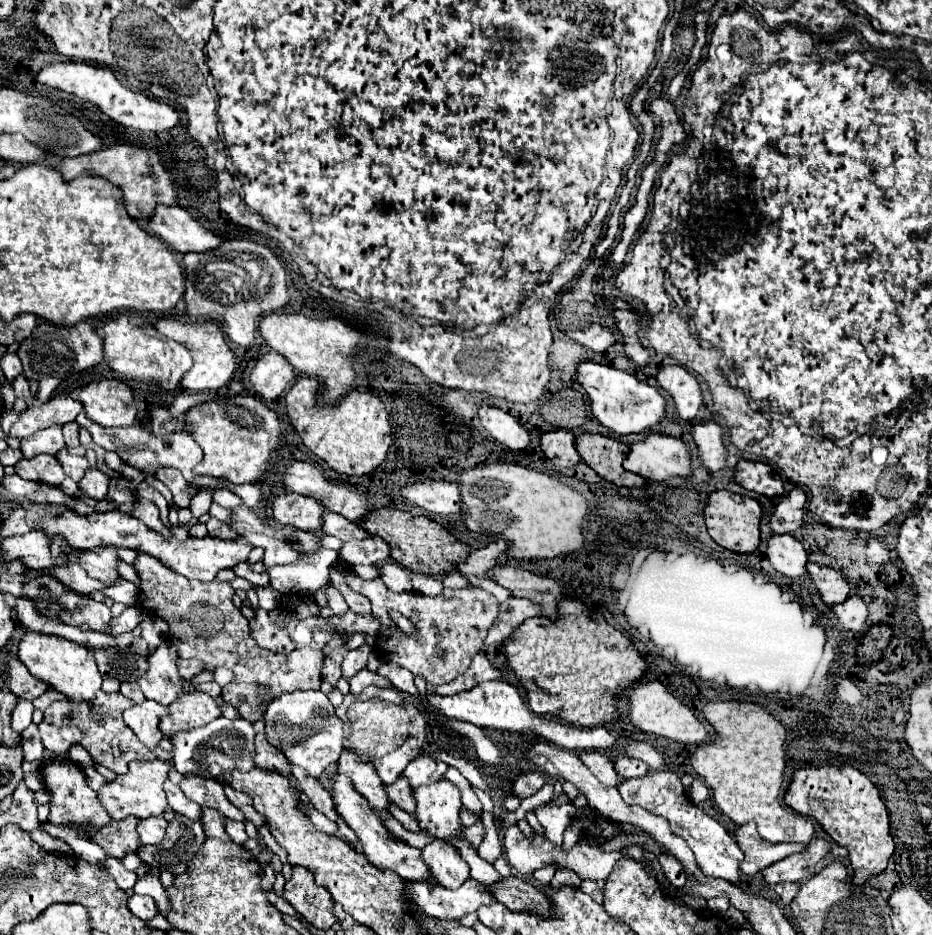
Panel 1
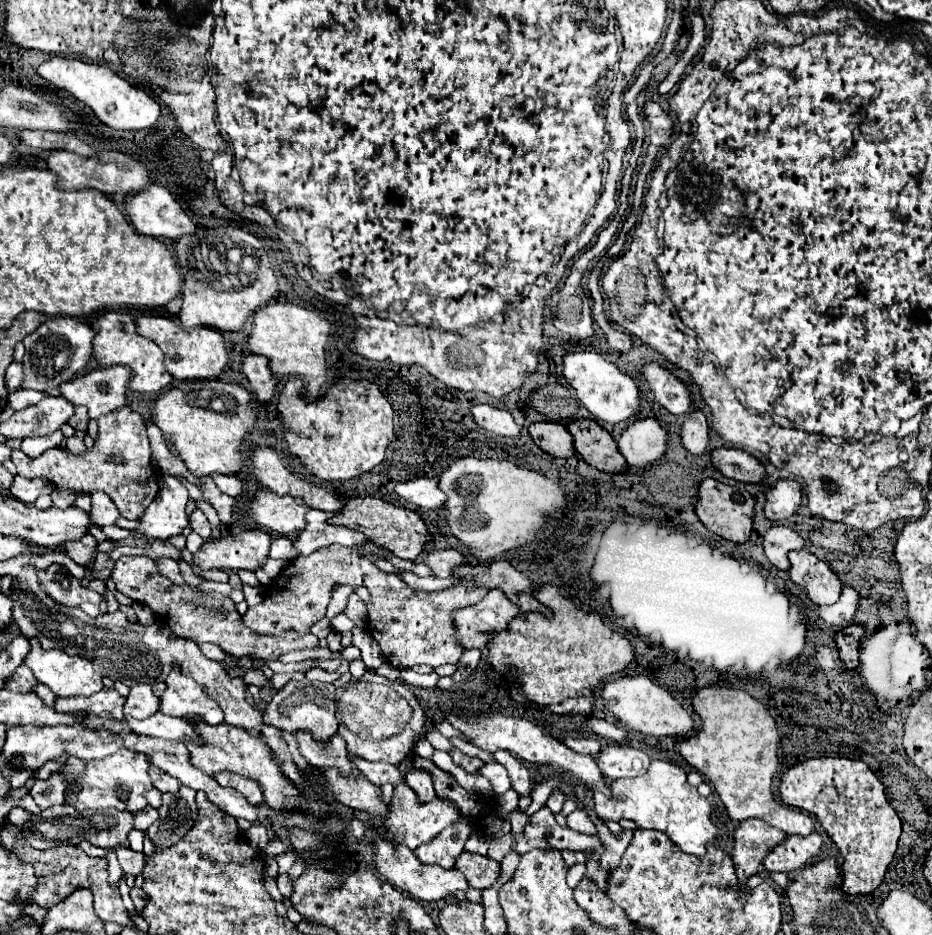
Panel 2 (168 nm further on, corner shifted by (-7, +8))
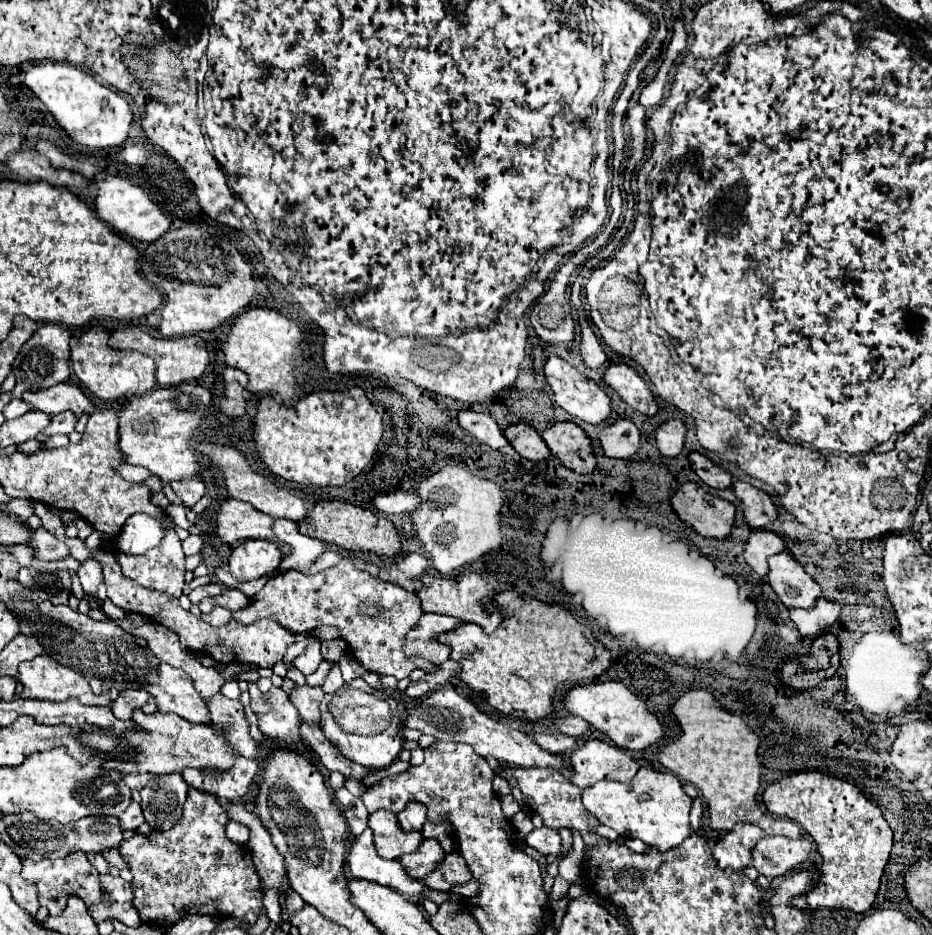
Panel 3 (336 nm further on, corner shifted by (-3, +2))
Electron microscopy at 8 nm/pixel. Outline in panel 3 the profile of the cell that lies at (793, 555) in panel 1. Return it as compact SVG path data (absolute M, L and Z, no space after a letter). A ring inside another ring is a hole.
M756 530L750 534L748 542L746 542L746 552L744 558L746 562L754 568L754 572L760 574L768 574L768 556L784 552L786 550L786 542L770 530Z

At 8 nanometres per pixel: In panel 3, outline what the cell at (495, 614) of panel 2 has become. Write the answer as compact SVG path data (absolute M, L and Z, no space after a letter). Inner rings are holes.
M424 614L418 626L410 630L406 636L406 644L404 644L406 656L420 654L422 658L434 664L442 664L450 660L450 646L438 642L438 636L456 630L456 626L462 624L464 622L460 622L460 618L448 618L444 614Z

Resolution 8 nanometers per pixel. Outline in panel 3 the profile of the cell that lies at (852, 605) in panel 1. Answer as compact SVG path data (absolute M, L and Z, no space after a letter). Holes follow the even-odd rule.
M818 598L812 610L800 610L800 608L790 610L790 620L798 626L802 636L814 638L814 636L826 634L838 622L840 612L842 612L842 606L838 606L838 602Z

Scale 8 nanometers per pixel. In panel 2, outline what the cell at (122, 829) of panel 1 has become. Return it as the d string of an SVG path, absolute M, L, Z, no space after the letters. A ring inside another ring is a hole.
M62 804L62 806L50 806L42 810L40 814L32 814L32 818L18 826L24 832L26 844L32 844L32 848L44 850L52 846L62 846L62 844L80 844L82 840L92 842L94 846L100 848L114 848L114 846L128 846L128 832L134 828L132 824L132 812L120 812L120 810L104 810L104 812L74 812L72 806Z

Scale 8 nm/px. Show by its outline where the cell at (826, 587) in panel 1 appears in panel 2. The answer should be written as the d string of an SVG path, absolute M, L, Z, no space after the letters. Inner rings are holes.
M806 548L790 550L788 560L790 560L790 570L788 570L790 580L796 586L802 586L806 590L806 596L816 606L834 604L838 600L842 582L826 562L818 560Z

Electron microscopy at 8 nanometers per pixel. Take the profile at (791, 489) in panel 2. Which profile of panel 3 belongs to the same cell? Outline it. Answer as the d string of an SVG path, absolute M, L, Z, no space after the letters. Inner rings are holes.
M734 482L734 492L742 500L744 518L750 528L764 528L778 518L778 506L764 490L758 490L746 482Z

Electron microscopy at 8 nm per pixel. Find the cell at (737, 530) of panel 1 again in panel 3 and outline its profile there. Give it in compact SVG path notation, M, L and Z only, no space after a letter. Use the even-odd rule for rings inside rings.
M684 484L672 496L672 508L680 520L704 538L724 540L734 530L736 506L728 500L710 496L698 484Z

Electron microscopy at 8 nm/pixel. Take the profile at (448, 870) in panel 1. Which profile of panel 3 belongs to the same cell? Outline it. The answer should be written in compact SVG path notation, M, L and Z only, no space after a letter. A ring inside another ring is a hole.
M424 840L422 846L412 852L412 854L404 854L398 860L410 870L410 874L414 878L424 880L428 874L432 874L432 870L444 860L444 850L440 846L440 842L436 840Z

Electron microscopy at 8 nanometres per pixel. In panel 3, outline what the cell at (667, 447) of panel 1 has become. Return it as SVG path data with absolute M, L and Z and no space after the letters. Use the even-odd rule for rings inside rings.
M618 420L600 434L604 454L608 458L632 458L640 450L642 434L630 420Z

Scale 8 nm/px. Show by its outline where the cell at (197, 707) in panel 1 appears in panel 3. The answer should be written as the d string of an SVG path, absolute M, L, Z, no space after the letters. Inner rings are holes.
M160 664L158 676L158 682L146 690L156 698L160 712L174 712L190 722L208 724L208 706L184 670Z

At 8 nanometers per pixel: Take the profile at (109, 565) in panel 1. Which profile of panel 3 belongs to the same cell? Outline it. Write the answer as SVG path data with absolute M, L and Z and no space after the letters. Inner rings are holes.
M36 528L36 536L30 542L36 548L36 558L44 562L58 562L70 556L70 550L64 542L60 542L56 536L52 536L46 528Z

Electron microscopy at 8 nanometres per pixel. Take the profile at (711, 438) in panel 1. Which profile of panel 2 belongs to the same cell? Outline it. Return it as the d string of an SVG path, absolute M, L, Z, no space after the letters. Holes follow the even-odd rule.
M700 410L688 414L686 422L682 424L680 438L682 438L682 446L690 454L702 454L708 448L708 422Z

